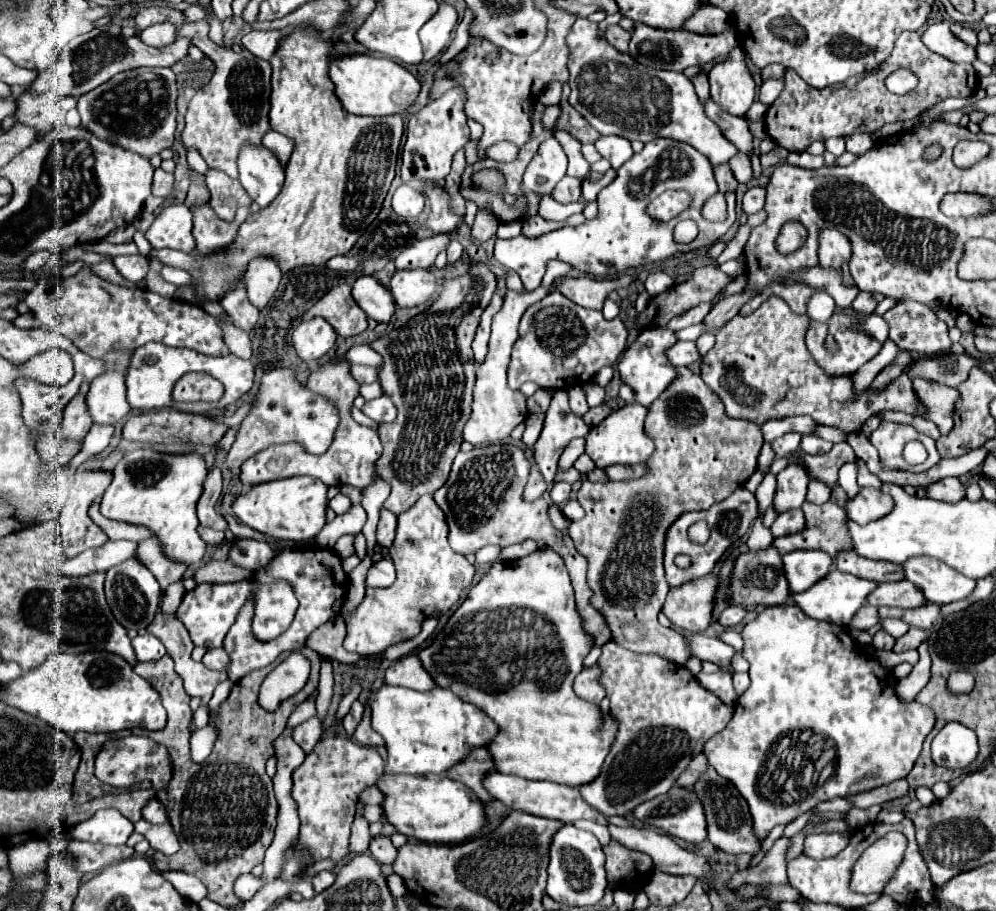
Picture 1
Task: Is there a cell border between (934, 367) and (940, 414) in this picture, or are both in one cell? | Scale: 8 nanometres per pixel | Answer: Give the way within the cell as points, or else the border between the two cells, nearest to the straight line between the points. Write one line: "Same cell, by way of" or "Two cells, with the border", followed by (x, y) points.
Two cells, with the border (912, 379), (915, 376), (920, 376), (926, 379), (933, 379), (935, 382), (940, 382), (944, 385), (950, 386), (951, 388), (957, 389)

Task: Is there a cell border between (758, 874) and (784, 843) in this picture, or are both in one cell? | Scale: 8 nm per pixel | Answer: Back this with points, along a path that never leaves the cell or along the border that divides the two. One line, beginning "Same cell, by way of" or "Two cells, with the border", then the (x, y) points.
Same cell, by way of (770, 859)

